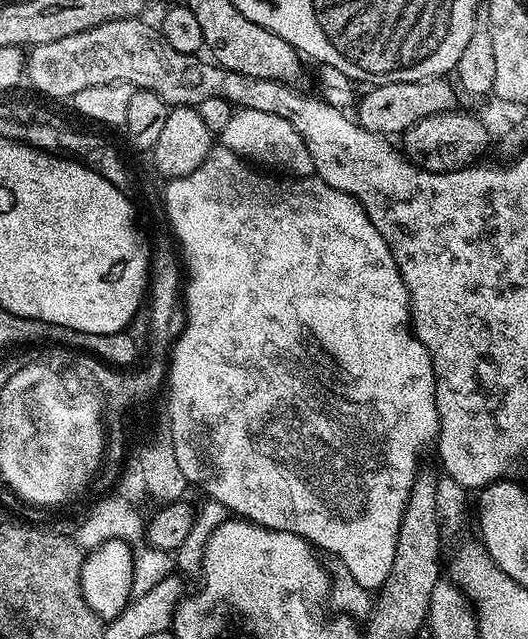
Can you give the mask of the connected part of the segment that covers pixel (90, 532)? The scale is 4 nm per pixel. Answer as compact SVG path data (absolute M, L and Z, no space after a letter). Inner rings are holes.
M102 497L94 505L94 510L86 517L86 522L76 532L76 540L83 550L89 551L103 545L106 541L129 543L134 554L134 591L135 598L147 595L175 568L175 558L169 552L147 544L144 540L144 517L141 517L122 497Z

